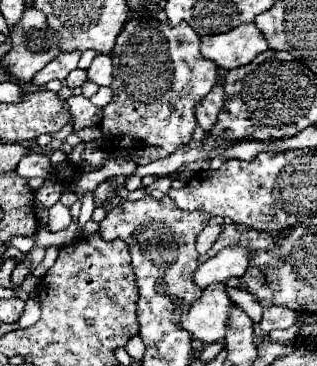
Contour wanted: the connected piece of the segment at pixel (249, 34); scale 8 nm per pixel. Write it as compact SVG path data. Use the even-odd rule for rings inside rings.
M254 22L240 24L224 34L202 36L200 52L206 60L212 60L220 70L234 70L246 66L256 54L268 50L268 44Z

